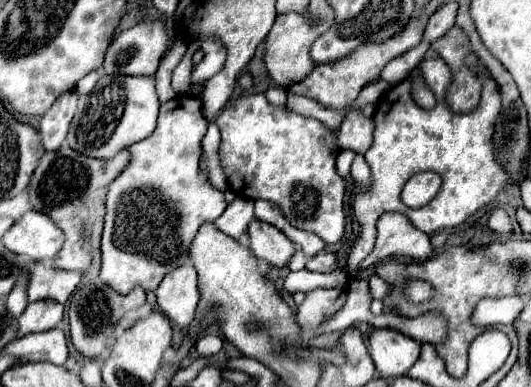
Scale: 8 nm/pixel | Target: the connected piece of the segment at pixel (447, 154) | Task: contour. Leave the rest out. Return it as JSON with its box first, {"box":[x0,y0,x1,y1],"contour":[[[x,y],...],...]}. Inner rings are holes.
{"box":[346,58,511,274],"contour":[[[431,58],[421,62],[421,74],[427,82],[427,86],[437,96],[437,106],[433,110],[423,110],[411,100],[411,82],[403,80],[401,84],[393,86],[389,92],[383,94],[375,110],[375,140],[371,148],[365,152],[365,160],[371,166],[371,190],[361,194],[355,186],[355,218],[361,224],[361,238],[355,241],[351,248],[346,269],[353,274],[359,262],[366,258],[375,246],[377,238],[377,220],[385,212],[401,212],[409,218],[409,222],[431,236],[433,232],[439,232],[443,228],[453,228],[465,222],[471,214],[475,214],[479,208],[489,204],[497,198],[497,194],[511,184],[509,174],[503,170],[501,164],[495,162],[493,156],[493,128],[495,118],[501,108],[501,96],[497,82],[493,78],[483,76],[483,96],[479,106],[473,112],[457,114],[453,112],[445,102],[447,86],[451,84],[451,70],[441,58]],[[433,170],[441,174],[443,184],[437,196],[423,208],[413,210],[407,208],[399,194],[405,186],[405,182],[417,174]]]}

